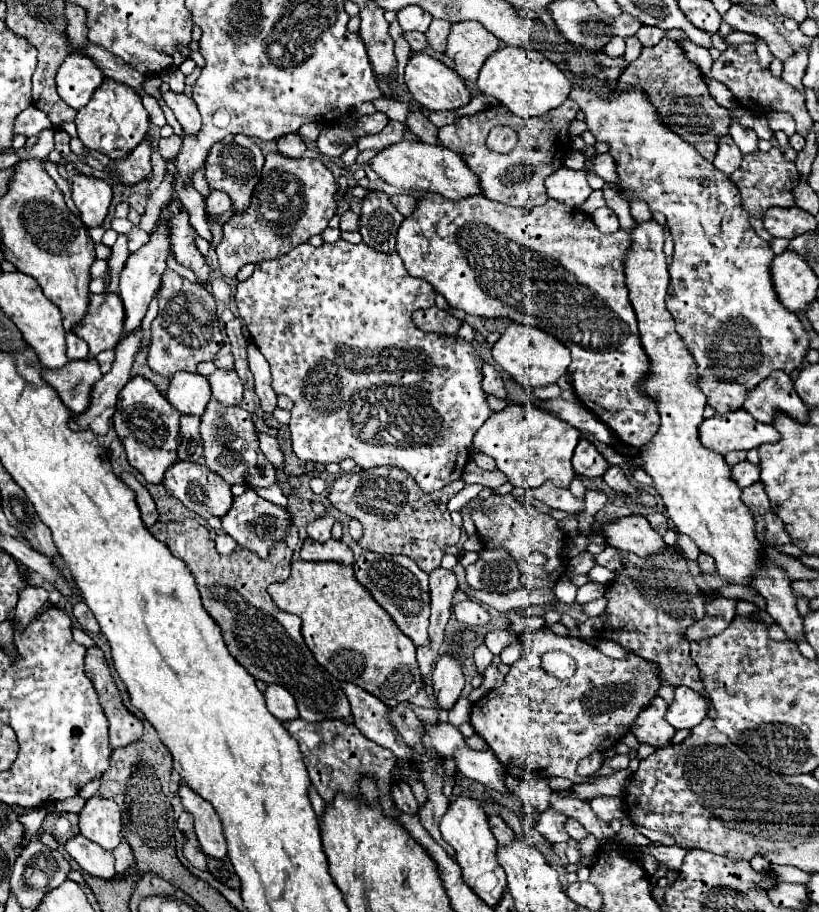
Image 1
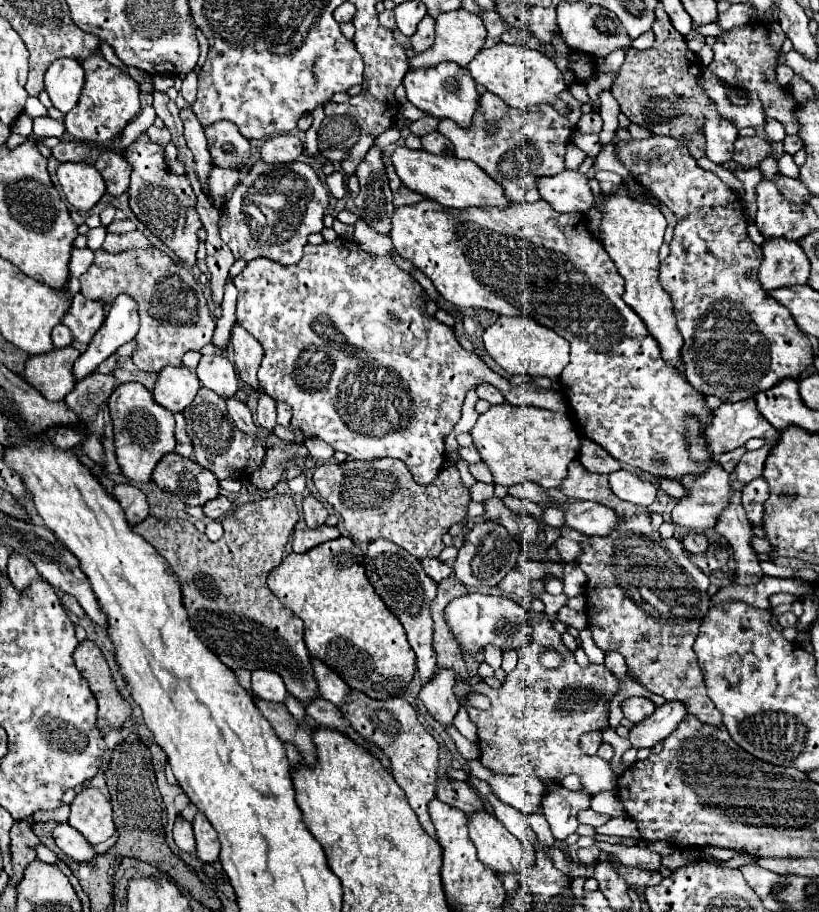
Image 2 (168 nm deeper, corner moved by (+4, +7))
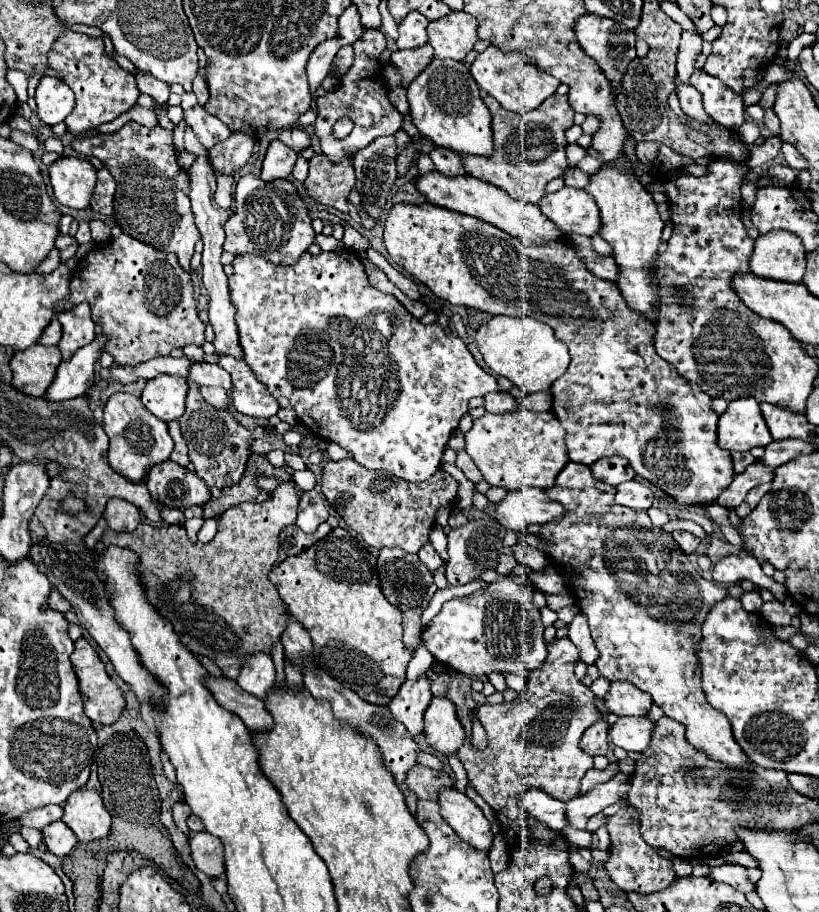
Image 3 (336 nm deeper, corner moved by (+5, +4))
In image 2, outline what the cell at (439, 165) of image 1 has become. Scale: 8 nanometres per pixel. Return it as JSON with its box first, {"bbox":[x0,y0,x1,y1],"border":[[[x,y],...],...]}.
{"bbox":[391,147,511,209],"border":[[[397,147],[391,155],[395,171],[399,179],[413,191],[421,193],[427,199],[441,203],[443,207],[453,209],[467,209],[467,207],[499,207],[507,209],[511,201],[505,197],[503,187],[487,177],[473,161],[461,161],[457,157],[447,155],[433,155],[427,151],[411,151],[407,147]]]}

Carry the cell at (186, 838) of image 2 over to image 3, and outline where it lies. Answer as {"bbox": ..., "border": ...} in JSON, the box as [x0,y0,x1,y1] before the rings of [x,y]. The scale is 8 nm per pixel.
{"bbox":[172,802,190,836],"border":[[[176,802],[174,808],[172,808],[172,812],[174,812],[174,822],[176,822],[176,826],[188,836],[190,830],[188,830],[188,826],[186,826],[186,818],[190,816],[190,808],[188,808],[184,802]]]}

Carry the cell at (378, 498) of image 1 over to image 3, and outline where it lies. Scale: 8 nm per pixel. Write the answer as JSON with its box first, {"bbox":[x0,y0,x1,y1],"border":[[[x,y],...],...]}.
{"bbox":[320,458,458,554],"border":[[[352,458],[326,462],[322,466],[320,482],[322,494],[330,506],[368,546],[400,548],[412,554],[430,542],[430,530],[436,524],[436,512],[440,508],[452,508],[458,496],[458,482],[448,472],[438,470],[426,482],[412,484],[384,470],[368,470]]]}

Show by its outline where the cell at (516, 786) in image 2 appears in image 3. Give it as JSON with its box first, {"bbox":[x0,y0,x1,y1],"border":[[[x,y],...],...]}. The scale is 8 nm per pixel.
{"bbox":[522,788,566,832],"border":[[[530,788],[522,794],[522,800],[526,802],[526,808],[532,818],[540,820],[548,828],[560,832],[566,826],[564,816],[564,802],[548,796],[546,792],[540,792],[540,788]]]}

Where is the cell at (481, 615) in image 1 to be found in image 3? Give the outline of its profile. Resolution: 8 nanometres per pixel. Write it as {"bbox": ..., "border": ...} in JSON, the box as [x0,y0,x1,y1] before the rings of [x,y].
{"bbox":[422,574,548,680],"border":[[[512,574],[501,575],[482,592],[444,602],[442,610],[430,620],[430,624],[426,624],[422,638],[436,660],[464,672],[466,676],[516,672],[526,680],[528,670],[538,668],[548,654],[542,634],[540,612],[532,606],[532,584],[526,574]]]}

